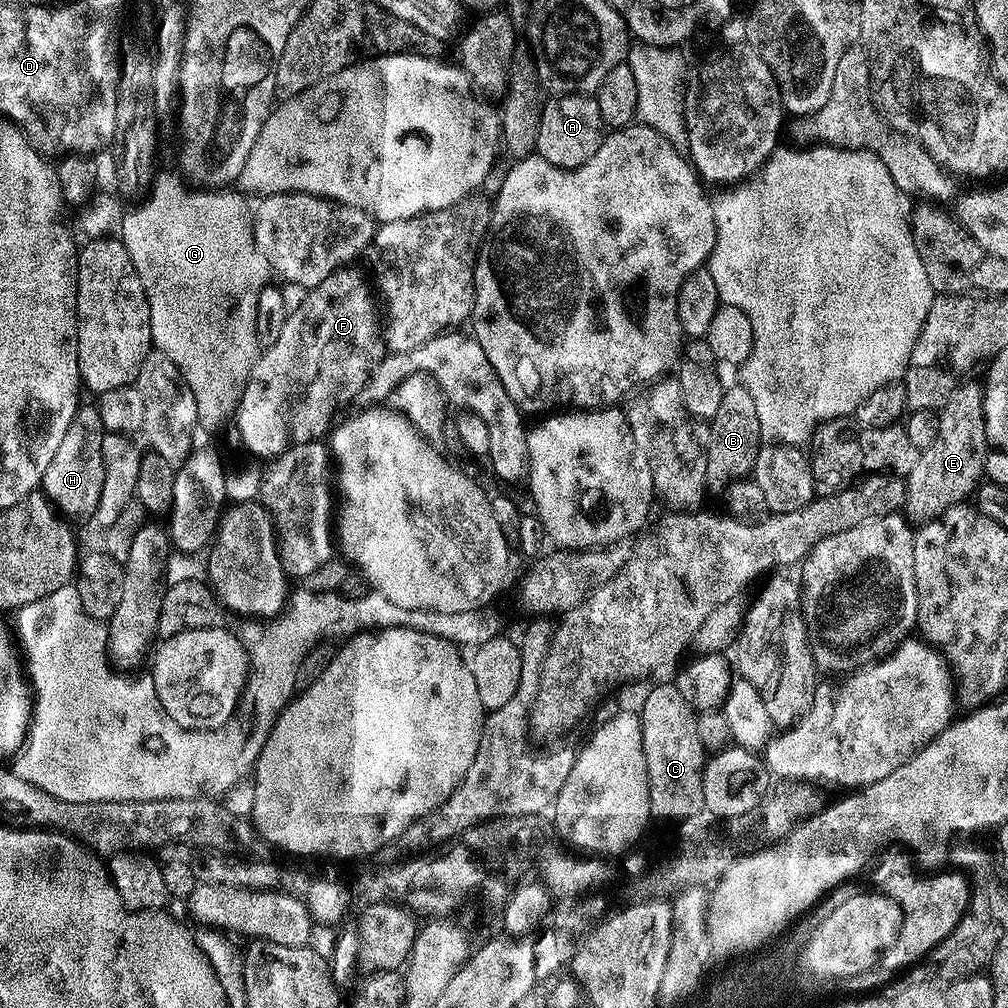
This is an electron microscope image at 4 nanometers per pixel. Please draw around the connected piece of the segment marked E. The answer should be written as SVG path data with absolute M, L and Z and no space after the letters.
M972 378L965 379L944 399L938 409L938 434L930 446L922 449L914 470L906 477L908 497L903 515L919 526L938 518L953 504L967 501L982 483L984 463L990 445L984 429L984 390Z

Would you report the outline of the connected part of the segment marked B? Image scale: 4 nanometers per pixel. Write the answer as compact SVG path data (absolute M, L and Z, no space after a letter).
M742 386L725 387L722 402L718 406L718 414L710 417L709 428L706 428L706 488L709 493L723 493L735 480L743 480L755 469L756 459L762 447L762 437L758 426L758 406L754 406L754 398L750 398L750 390Z

